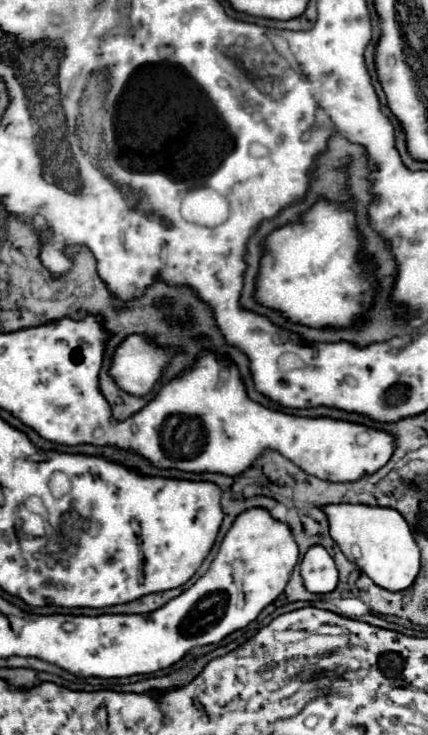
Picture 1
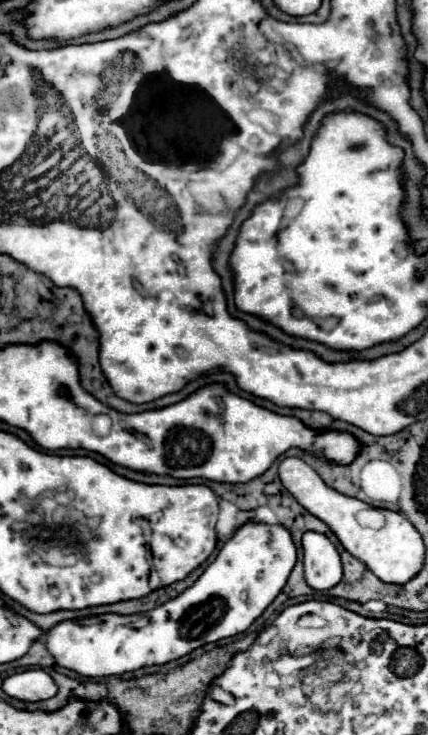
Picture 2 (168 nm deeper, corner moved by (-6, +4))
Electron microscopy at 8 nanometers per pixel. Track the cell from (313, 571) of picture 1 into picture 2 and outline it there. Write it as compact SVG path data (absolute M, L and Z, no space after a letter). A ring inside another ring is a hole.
M303 533L305 581L313 589L331 589L341 581L341 559L335 545L321 533Z

